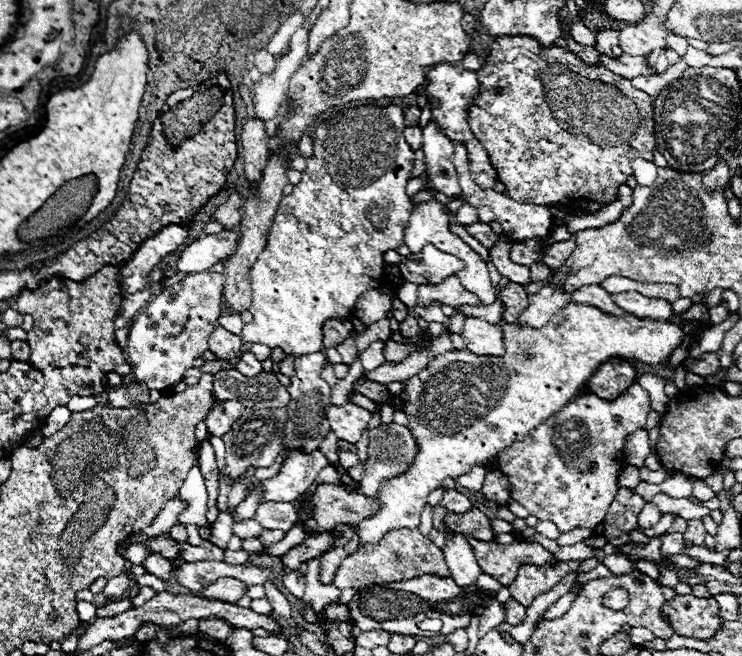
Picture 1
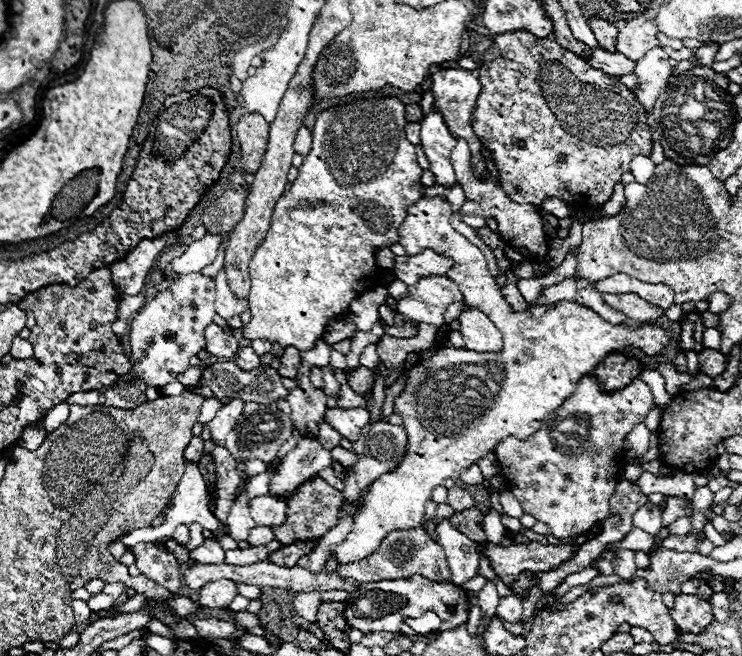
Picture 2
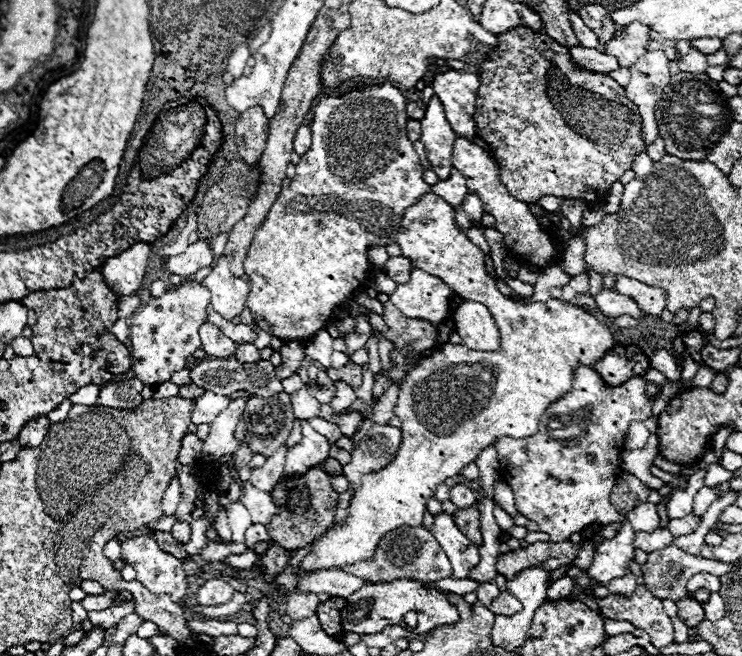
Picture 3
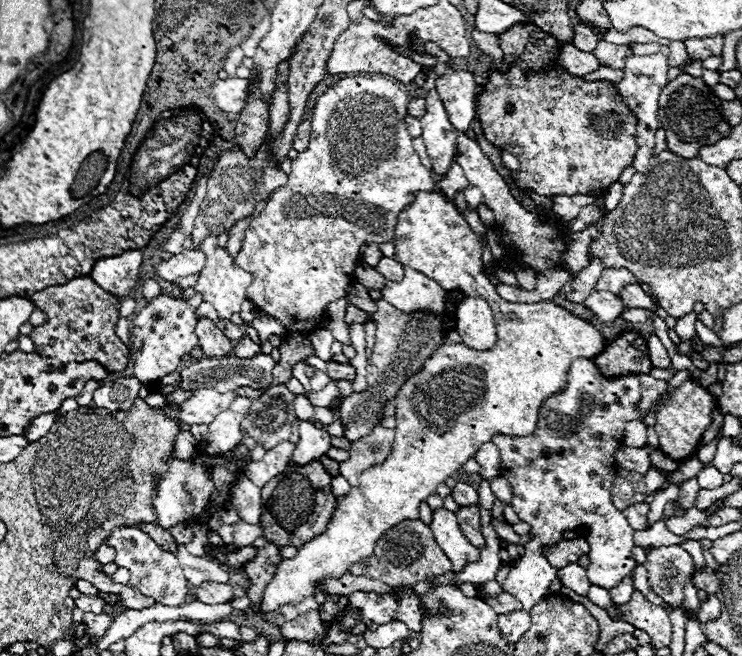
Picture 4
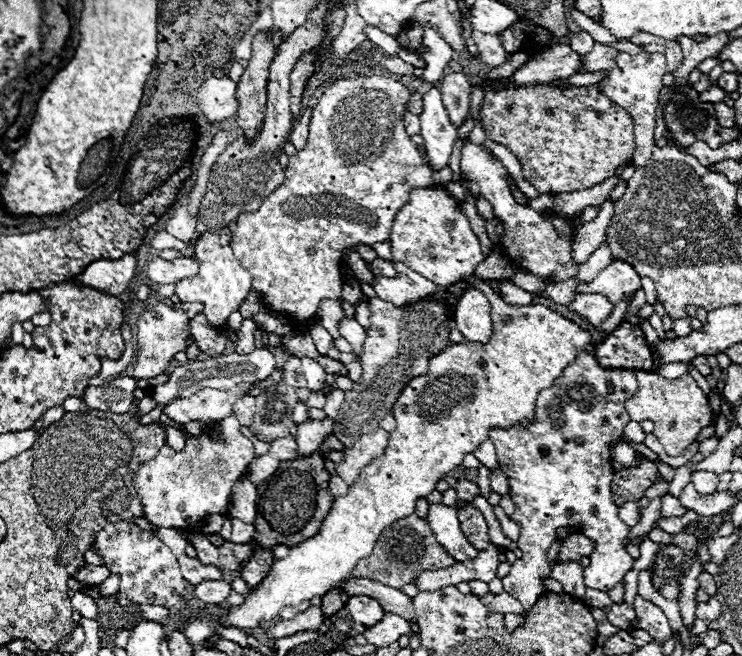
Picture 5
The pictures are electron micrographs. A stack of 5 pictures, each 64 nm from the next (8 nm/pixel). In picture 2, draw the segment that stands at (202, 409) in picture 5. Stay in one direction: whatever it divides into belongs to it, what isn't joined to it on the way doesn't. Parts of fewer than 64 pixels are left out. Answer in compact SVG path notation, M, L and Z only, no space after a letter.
M206 398L204 404L202 404L202 410L200 410L200 418L198 418L198 422L202 422L202 424L210 422L210 418L214 418L214 414L218 412L220 406L222 406L222 404L220 404L218 398Z

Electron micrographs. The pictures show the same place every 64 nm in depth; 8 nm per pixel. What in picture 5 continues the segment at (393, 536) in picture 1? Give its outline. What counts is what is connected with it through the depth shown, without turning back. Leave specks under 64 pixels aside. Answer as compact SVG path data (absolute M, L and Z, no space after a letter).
M412 514L410 518L402 518L394 522L394 526L388 526L388 530L380 534L374 552L370 554L370 558L362 558L362 562L354 566L352 576L378 580L392 588L402 588L414 582L418 574L424 570L440 570L440 568L450 568L454 564L456 564L454 558L450 558L446 550L442 550L442 546L436 542L428 522Z

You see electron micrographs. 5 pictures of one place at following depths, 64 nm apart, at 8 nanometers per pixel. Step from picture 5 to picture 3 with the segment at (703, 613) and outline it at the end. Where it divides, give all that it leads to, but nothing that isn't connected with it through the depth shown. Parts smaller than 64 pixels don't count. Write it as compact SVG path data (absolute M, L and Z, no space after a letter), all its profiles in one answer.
M712 592L710 600L704 602L704 612L706 612L706 620L720 620L726 614L726 602L718 592Z

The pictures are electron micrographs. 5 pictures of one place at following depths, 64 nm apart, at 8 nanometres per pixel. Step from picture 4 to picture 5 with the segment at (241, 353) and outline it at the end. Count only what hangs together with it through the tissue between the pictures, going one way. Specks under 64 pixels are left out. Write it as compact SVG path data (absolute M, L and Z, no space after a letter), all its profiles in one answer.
M252 320L242 322L242 326L238 328L236 344L234 344L236 354L250 354L250 352L256 350L256 346L254 346L254 330L256 330L256 324Z

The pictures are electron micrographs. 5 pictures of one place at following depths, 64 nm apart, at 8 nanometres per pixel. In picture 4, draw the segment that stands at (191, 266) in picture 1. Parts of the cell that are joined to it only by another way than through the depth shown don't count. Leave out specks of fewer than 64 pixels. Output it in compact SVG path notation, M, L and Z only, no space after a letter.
M192 248L192 250L184 250L178 256L172 256L166 262L160 262L156 268L158 268L158 276L162 276L168 282L174 282L180 276L192 276L200 272L204 266L206 266L206 254L200 248Z

